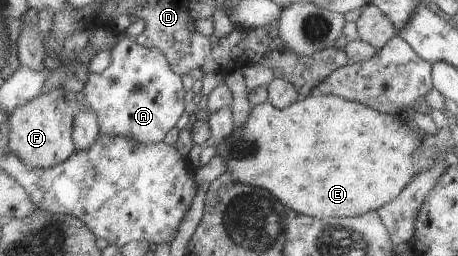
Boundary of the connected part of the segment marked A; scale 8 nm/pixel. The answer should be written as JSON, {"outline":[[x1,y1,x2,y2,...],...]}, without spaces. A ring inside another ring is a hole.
{"outline":[[123,36,110,51,110,66,101,74,92,74,88,78,87,86,78,93,81,108,91,109,98,116,104,135,123,137,137,144,159,144,185,114,187,90,184,90,182,78,172,69,167,57,158,48,142,47,134,39]]}

